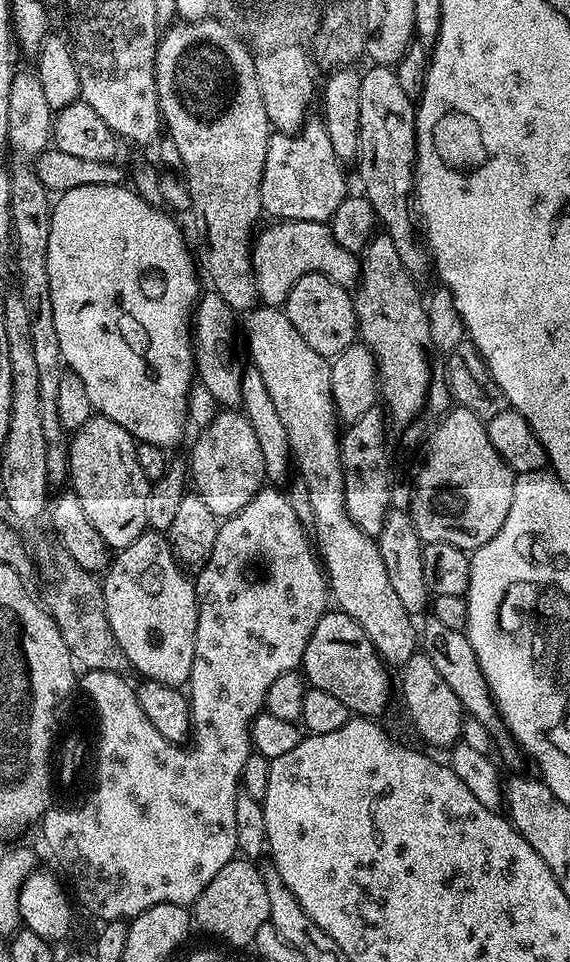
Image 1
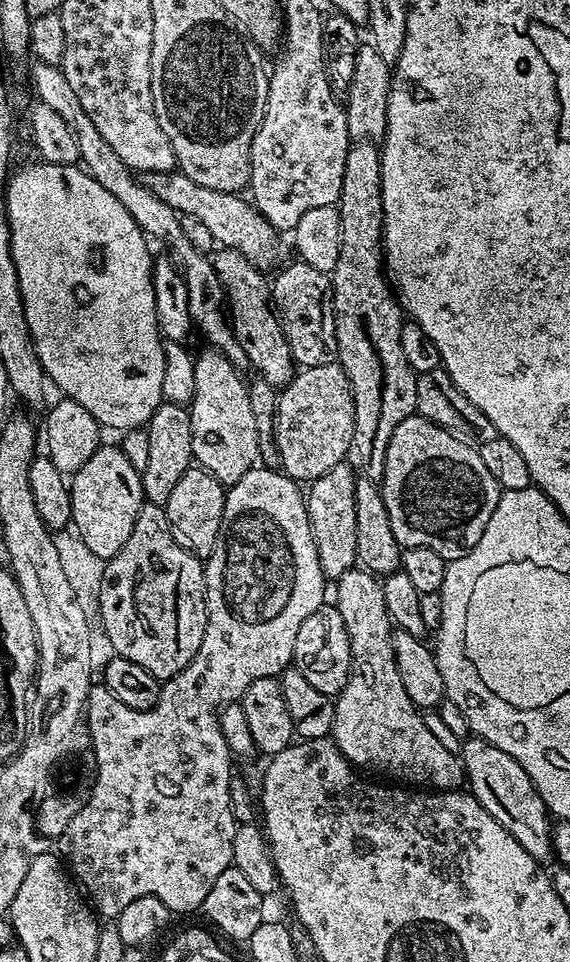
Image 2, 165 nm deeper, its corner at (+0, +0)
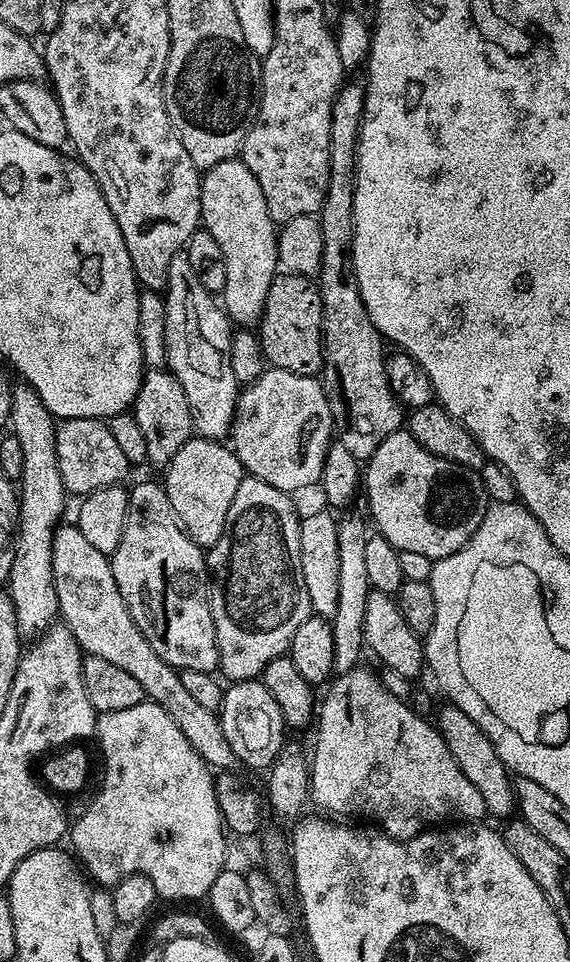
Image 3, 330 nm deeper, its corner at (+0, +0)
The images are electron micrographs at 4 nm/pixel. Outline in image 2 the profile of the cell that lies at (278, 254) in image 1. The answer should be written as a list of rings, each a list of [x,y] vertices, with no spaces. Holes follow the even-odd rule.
[[[179,170],[171,174],[145,172],[142,176],[142,183],[180,216],[189,215],[198,218],[205,229],[210,230],[212,239],[217,245],[238,250],[261,270],[268,270],[268,267],[275,262],[277,229],[273,228],[272,223],[243,195],[198,186],[198,182],[194,182]]]

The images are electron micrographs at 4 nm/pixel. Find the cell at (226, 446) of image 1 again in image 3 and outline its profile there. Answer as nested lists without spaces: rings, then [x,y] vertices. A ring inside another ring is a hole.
[[[187,255],[176,256],[174,262],[170,262],[168,286],[163,297],[166,306],[167,367],[172,375],[178,378],[178,382],[182,382],[182,390],[186,390],[186,402],[190,402],[195,435],[206,440],[223,441],[232,430],[238,395],[238,385],[231,365],[233,325],[229,321],[228,313],[218,303],[217,297],[198,282],[198,274],[194,274]]]

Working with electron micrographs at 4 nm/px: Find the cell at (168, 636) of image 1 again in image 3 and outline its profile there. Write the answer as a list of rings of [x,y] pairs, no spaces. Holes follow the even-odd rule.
[[[144,480],[141,484],[131,485],[128,488],[126,526],[122,530],[122,538],[120,539],[118,550],[112,553],[110,559],[114,582],[118,582],[118,590],[130,610],[130,618],[134,618],[138,630],[142,630],[146,642],[150,642],[150,646],[154,646],[154,654],[158,654],[158,658],[162,658],[162,662],[166,662],[171,668],[177,670],[198,670],[199,672],[215,673],[220,667],[220,655],[218,654],[218,642],[216,641],[216,627],[214,626],[214,618],[212,617],[210,588],[206,583],[206,556],[200,547],[191,540],[188,533],[181,528],[180,522],[177,520],[174,510],[170,506],[170,498],[166,494],[163,483],[156,481],[155,484],[152,480]]]

